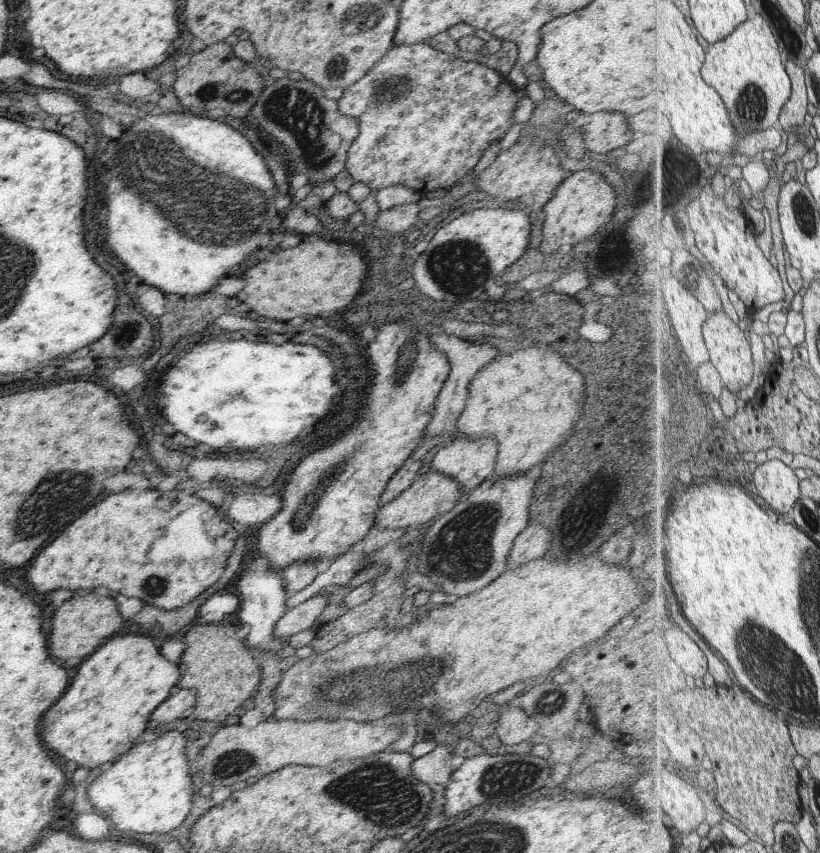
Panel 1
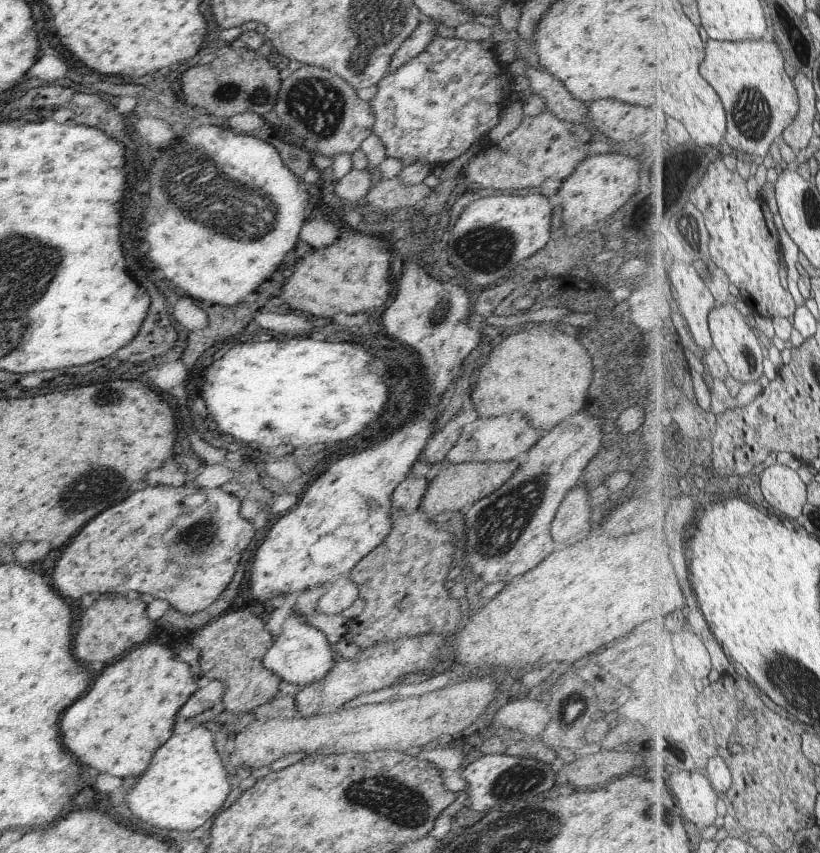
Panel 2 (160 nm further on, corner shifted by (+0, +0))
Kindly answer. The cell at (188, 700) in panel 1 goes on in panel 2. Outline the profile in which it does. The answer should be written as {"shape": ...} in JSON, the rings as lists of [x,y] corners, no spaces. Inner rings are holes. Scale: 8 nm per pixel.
{"shape":[[[212,679],[203,681],[199,688],[184,702],[182,707],[177,711],[174,718],[174,723],[195,718],[197,714],[209,710],[213,704],[219,702],[223,693],[225,692],[225,685],[223,681]]]}

